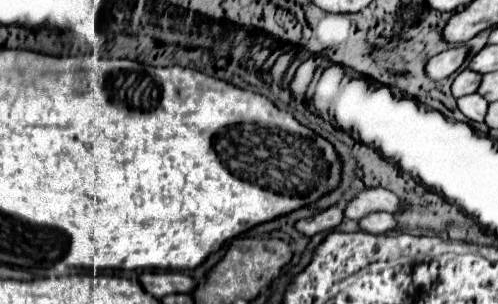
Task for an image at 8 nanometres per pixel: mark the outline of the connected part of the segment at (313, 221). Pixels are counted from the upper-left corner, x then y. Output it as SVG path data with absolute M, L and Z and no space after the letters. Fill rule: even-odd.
M330 207L322 213L316 213L310 219L302 219L296 223L298 231L302 231L304 235L316 235L316 233L330 233L334 231L344 219L344 211L340 207Z

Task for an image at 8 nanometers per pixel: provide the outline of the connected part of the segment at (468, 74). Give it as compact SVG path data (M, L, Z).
M464 69L458 73L458 77L452 83L452 95L458 99L464 95L476 93L480 87L480 81L482 81L482 73L474 73L472 69Z

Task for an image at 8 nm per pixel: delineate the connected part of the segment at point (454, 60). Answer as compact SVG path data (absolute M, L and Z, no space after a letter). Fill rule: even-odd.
M454 45L438 55L434 55L428 63L426 63L426 73L432 79L446 79L448 75L452 75L456 69L460 69L460 65L464 63L464 59L468 57L468 45Z

